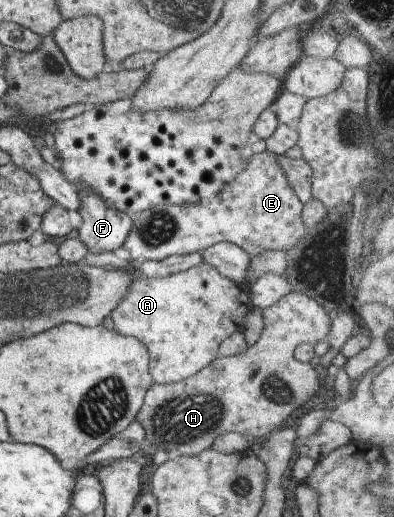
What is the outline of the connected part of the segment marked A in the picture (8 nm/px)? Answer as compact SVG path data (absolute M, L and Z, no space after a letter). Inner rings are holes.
M205 263L162 278L149 279L135 273L134 282L126 296L109 313L111 329L122 336L131 336L145 346L148 353L148 372L155 384L178 382L197 373L217 358L217 347L232 333L241 331L249 311L246 289L217 273Z

